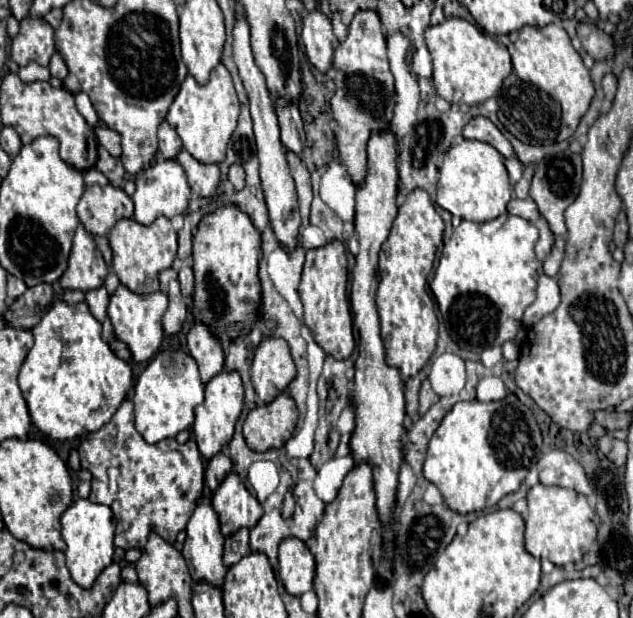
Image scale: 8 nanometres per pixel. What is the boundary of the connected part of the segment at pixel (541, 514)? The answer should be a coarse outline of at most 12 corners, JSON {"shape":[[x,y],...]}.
{"shape":[[537,483],[525,549],[577,563],[597,537],[585,495]]}

